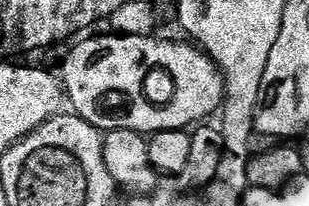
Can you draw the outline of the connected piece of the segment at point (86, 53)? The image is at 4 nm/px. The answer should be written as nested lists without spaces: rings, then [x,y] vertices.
[[[155,35],[110,36],[91,37],[88,41],[73,46],[71,54],[63,61],[61,80],[65,97],[78,117],[100,131],[124,129],[150,135],[195,127],[220,112],[224,99],[223,74],[203,49],[181,41],[160,41]]]

